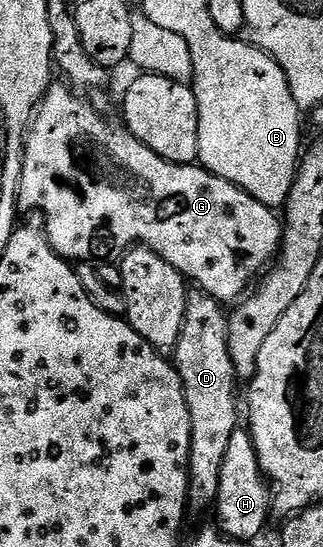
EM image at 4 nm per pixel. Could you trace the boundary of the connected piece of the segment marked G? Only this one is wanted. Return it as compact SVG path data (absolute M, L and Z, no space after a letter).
M51 83L50 89L46 91L42 103L39 104L38 110L34 114L30 130L26 133L26 153L22 163L20 186L18 187L19 209L26 214L31 212L42 214L46 220L46 236L50 240L50 245L56 250L56 254L67 262L85 262L87 260L110 262L121 257L127 250L141 246L160 254L160 258L164 258L164 262L168 262L168 266L172 266L181 276L186 277L191 285L197 286L201 291L208 293L212 298L216 298L223 305L233 305L247 295L251 285L263 275L264 270L270 267L278 255L278 249L282 242L283 225L279 213L273 208L264 206L232 182L214 176L208 169L199 166L197 163L173 164L164 158L160 158L160 154L156 154L148 146L144 146L144 142L137 140L124 126L118 125L117 128L116 125L109 124L88 101L81 100L81 98L86 98L79 95L73 87L67 86L65 83L62 84Z

